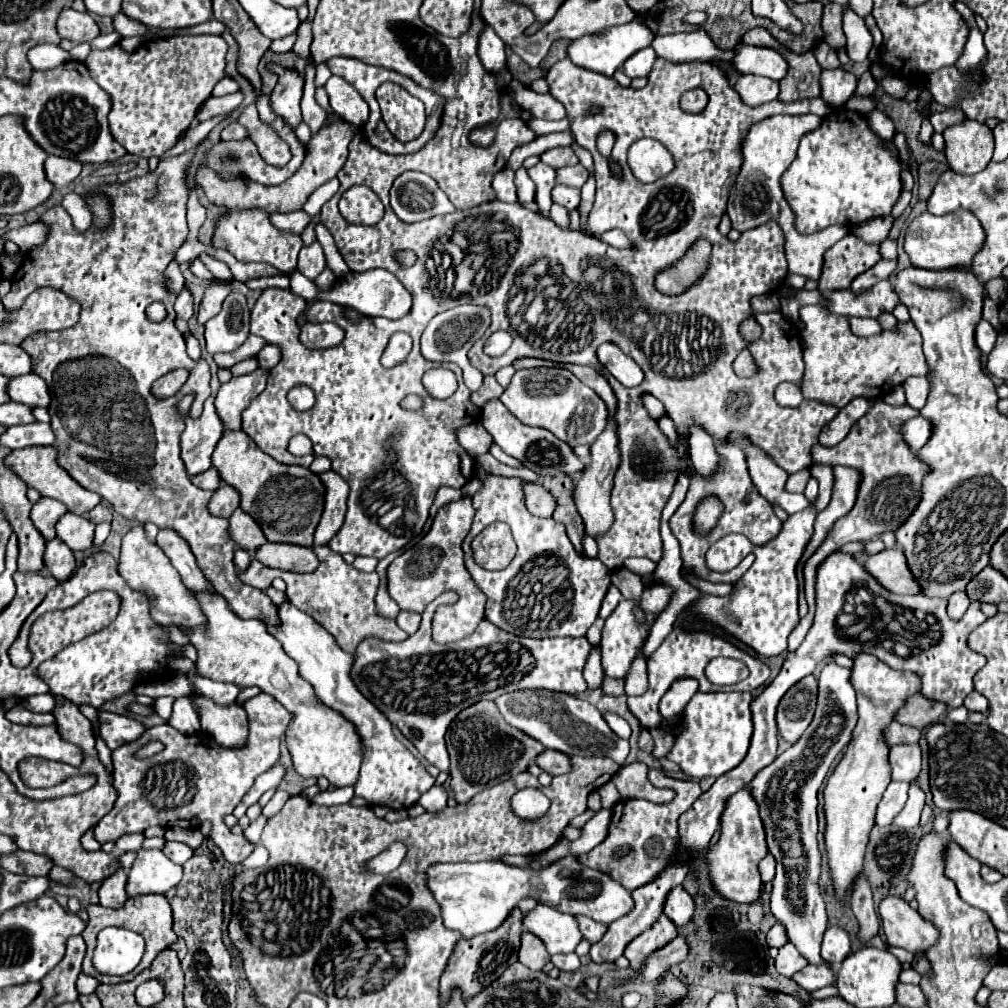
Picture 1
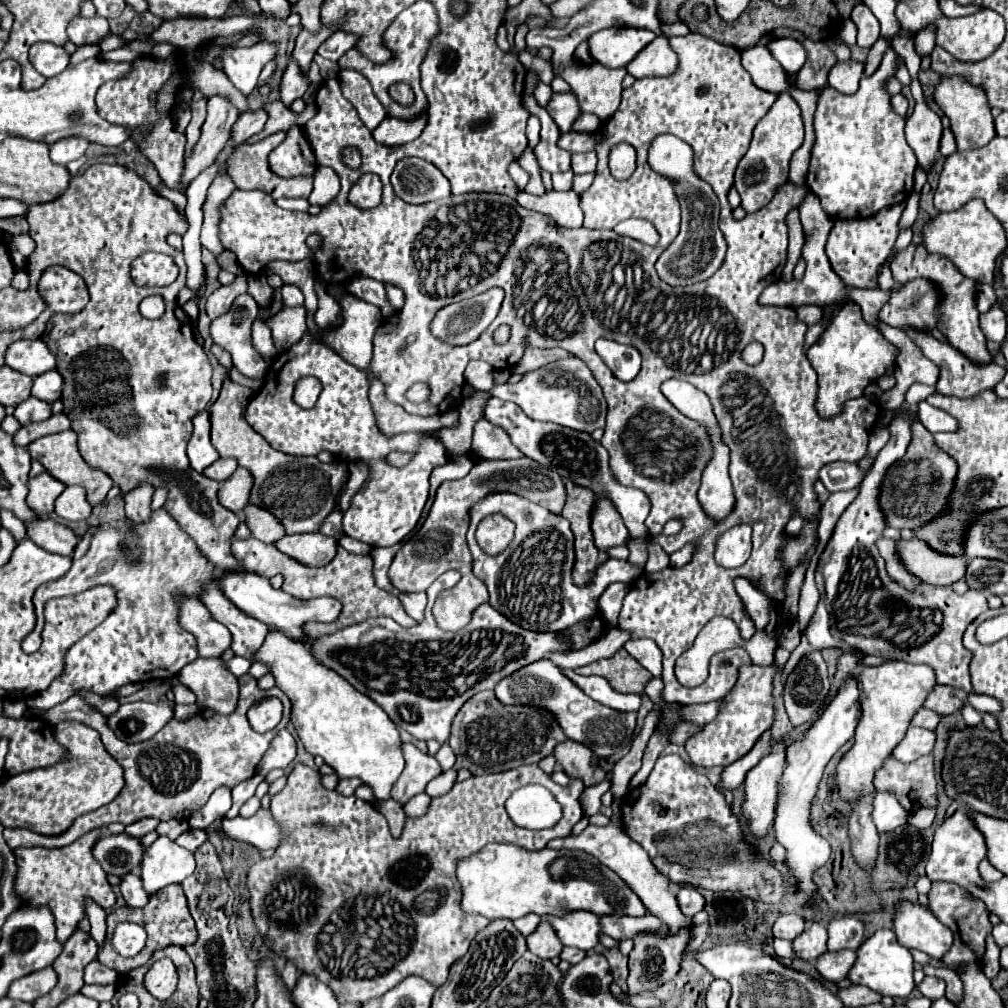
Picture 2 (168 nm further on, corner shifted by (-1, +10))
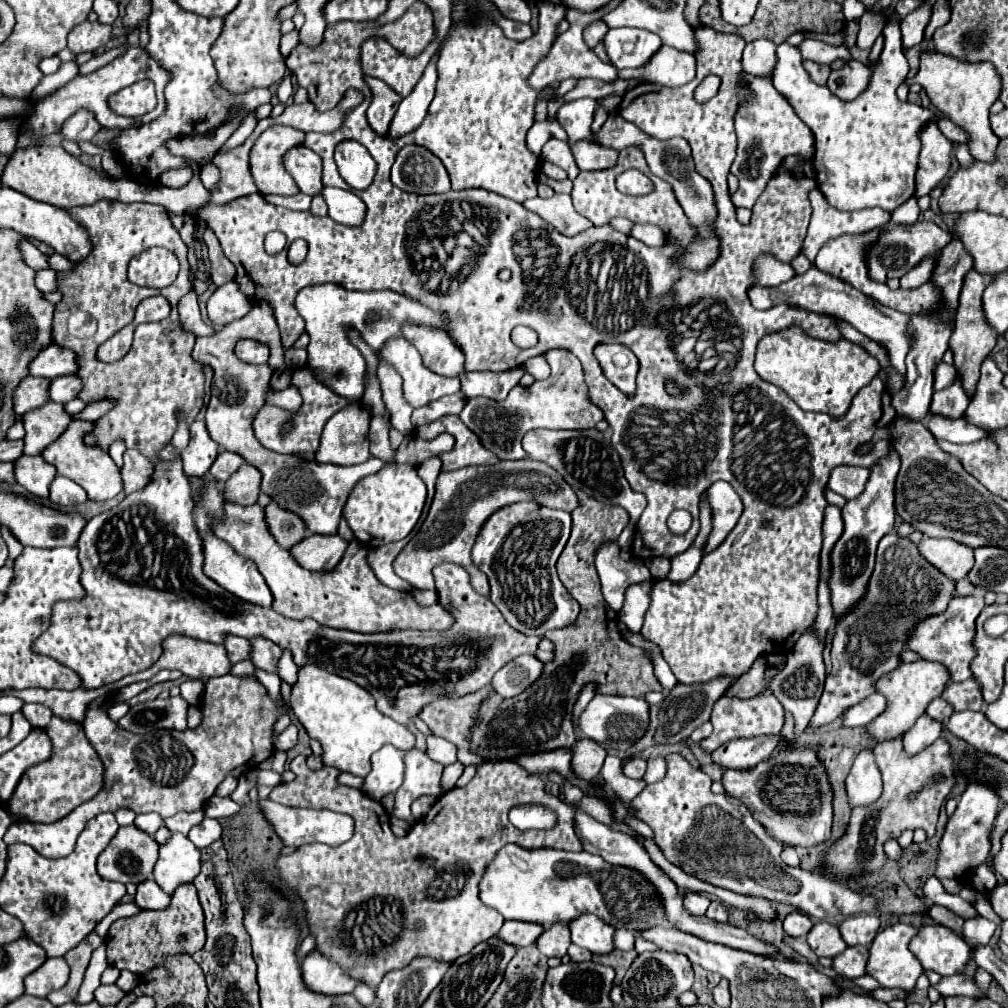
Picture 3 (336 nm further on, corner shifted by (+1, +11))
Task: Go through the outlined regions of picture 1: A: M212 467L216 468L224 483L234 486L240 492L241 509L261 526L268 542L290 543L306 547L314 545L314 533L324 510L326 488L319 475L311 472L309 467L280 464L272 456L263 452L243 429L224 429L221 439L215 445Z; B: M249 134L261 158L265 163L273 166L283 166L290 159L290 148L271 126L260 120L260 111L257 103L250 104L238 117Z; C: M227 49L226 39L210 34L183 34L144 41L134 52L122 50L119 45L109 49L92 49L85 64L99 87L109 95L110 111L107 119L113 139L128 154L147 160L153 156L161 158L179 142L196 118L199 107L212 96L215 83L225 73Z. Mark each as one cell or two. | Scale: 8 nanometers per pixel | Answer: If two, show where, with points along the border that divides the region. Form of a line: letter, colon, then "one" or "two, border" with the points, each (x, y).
A: one
B: one
C: one

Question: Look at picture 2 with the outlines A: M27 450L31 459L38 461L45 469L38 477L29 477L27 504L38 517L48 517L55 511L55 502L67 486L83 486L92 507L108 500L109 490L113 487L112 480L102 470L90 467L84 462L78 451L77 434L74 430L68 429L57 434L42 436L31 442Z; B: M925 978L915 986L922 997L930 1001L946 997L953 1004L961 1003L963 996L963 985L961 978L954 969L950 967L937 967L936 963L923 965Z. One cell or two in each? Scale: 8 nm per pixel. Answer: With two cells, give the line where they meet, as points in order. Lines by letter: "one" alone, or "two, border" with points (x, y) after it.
A: two, border (44, 471), (58, 479), (66, 487)
B: two, border (926, 976), (938, 977), (945, 984), (945, 996)

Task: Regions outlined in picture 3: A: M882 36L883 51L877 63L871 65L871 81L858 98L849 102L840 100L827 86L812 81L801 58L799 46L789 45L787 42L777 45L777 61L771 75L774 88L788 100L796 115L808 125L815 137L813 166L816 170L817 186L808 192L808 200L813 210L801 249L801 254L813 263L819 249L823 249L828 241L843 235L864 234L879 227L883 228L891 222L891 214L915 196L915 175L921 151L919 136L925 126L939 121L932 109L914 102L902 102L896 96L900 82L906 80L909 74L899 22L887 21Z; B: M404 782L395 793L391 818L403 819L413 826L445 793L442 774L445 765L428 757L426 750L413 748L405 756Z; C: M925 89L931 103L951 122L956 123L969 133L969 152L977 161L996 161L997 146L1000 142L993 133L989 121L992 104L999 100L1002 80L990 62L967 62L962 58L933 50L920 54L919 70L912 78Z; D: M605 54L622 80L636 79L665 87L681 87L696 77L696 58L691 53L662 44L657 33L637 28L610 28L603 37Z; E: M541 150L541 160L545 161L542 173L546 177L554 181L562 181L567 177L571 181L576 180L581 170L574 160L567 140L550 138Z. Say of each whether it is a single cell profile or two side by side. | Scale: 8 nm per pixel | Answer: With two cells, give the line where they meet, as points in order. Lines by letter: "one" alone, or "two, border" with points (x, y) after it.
A: two, border (816, 186), (825, 199), (833, 207), (840, 210), (851, 211), (878, 206), (890, 214)
B: two, border (436, 798), (422, 795), (411, 804), (411, 813), (417, 819)
C: one
D: two, border (663, 46), (643, 66), (619, 68), (617, 70)
E: two, border (545, 162), (548, 161), (556, 164), (567, 176)

